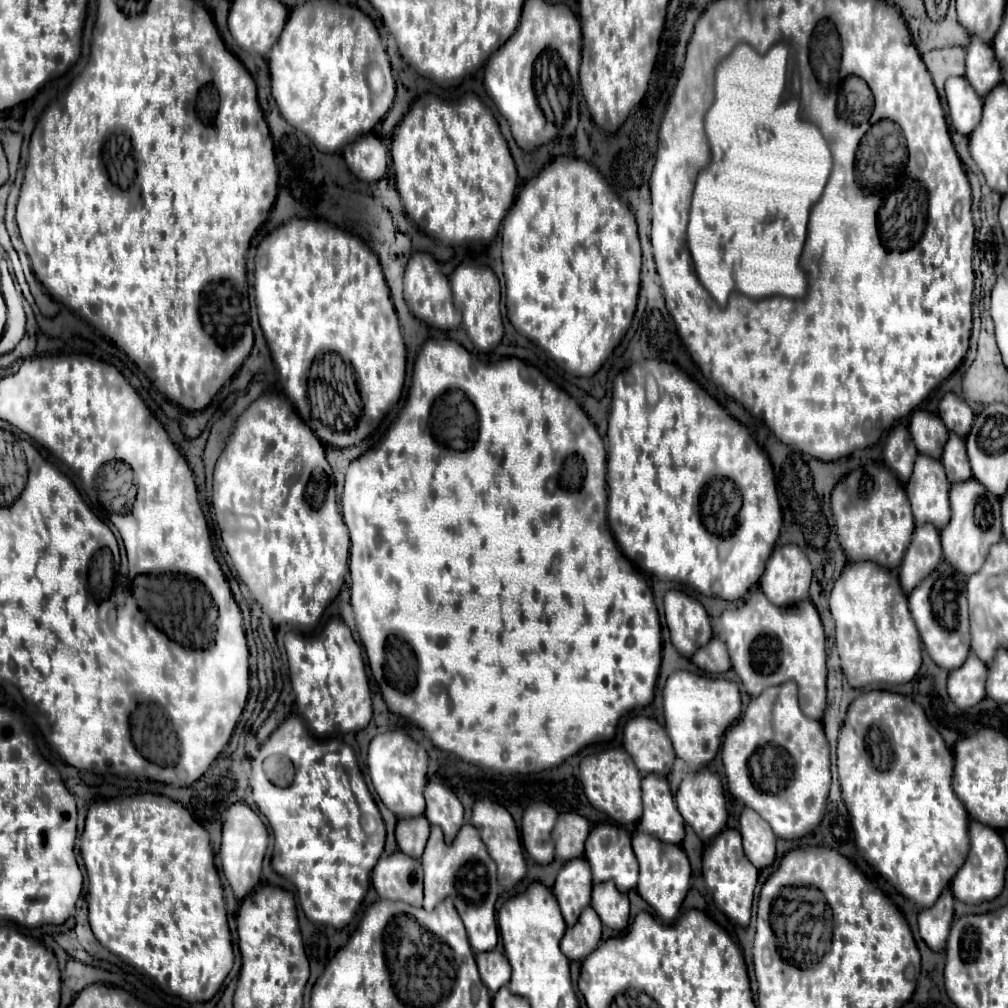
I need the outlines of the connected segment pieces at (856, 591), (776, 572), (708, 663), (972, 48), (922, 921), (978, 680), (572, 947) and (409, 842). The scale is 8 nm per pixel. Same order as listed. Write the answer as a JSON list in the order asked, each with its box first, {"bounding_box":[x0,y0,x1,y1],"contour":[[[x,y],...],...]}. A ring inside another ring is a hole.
[{"bounding_box":[830,562,922,688],"contour":[[[874,562],[848,564],[832,588],[830,612],[836,624],[836,650],[842,660],[842,672],[852,688],[864,688],[872,682],[906,684],[918,674],[922,666],[920,634],[912,614],[908,612],[908,598],[902,592],[898,578],[894,578],[890,570],[882,570]]]},{"bounding_box":[760,544,812,606],"contour":[[[794,544],[776,546],[766,570],[760,578],[760,588],[776,606],[792,606],[808,598],[812,582],[812,566],[802,548]]]},{"bounding_box":[692,638,730,674],"contour":[[[712,638],[706,646],[702,646],[694,656],[692,656],[692,662],[704,670],[704,672],[710,672],[710,674],[722,674],[722,672],[728,672],[730,670],[730,656],[728,656],[728,648],[722,640],[718,638]]]},{"bounding_box":[966,36,1002,96],"contour":[[[972,36],[966,48],[966,80],[972,84],[978,96],[986,96],[996,84],[1002,82],[1000,64],[996,64],[996,56],[990,44],[984,44],[980,38]]]},{"bounding_box":[918,888,954,952],"contour":[[[946,888],[932,908],[926,908],[918,914],[920,936],[928,944],[928,948],[934,952],[940,952],[946,946],[950,924],[954,920],[954,908],[952,906],[954,906],[954,896]]]},{"bounding_box":[948,654,986,710],"contour":[[[970,654],[968,660],[948,676],[950,700],[962,710],[976,706],[986,696],[986,672],[986,664],[976,654]]]},{"bounding_box":[562,906,602,960],"contour":[[[588,906],[580,914],[576,926],[568,928],[562,938],[562,952],[568,960],[584,960],[588,954],[596,950],[602,938],[602,922],[596,916],[594,908]]]},{"bounding_box":[396,816,430,860],"contour":[[[426,816],[410,818],[410,820],[400,820],[396,826],[396,842],[398,848],[406,856],[416,856],[416,860],[422,856],[426,848],[426,840],[430,834],[430,824]]]}]

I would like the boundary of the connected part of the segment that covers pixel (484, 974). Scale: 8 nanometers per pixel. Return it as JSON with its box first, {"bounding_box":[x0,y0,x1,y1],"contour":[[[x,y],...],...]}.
{"bounding_box":[476,950,510,994],"contour":[[[498,950],[480,952],[480,954],[476,954],[476,964],[478,964],[478,972],[480,972],[484,986],[492,994],[498,992],[504,984],[508,984],[510,964],[502,952],[498,952]]]}

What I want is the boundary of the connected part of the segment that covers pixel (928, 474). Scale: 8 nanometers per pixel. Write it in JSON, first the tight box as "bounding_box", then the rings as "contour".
{"bounding_box":[906,454,950,530],"contour":[[[920,454],[914,464],[914,474],[906,484],[906,492],[916,516],[916,524],[932,524],[938,530],[950,520],[948,492],[950,484],[944,476],[940,460]]]}

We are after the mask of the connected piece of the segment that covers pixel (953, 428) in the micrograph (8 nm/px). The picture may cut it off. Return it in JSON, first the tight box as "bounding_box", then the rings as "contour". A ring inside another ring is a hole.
{"bounding_box":[938,392,974,438],"contour":[[[948,392],[940,400],[938,416],[944,420],[946,428],[950,432],[954,432],[956,436],[960,436],[960,438],[966,438],[966,434],[972,428],[972,420],[974,420],[974,414],[972,414],[970,406],[962,398],[952,394],[952,392]]]}

